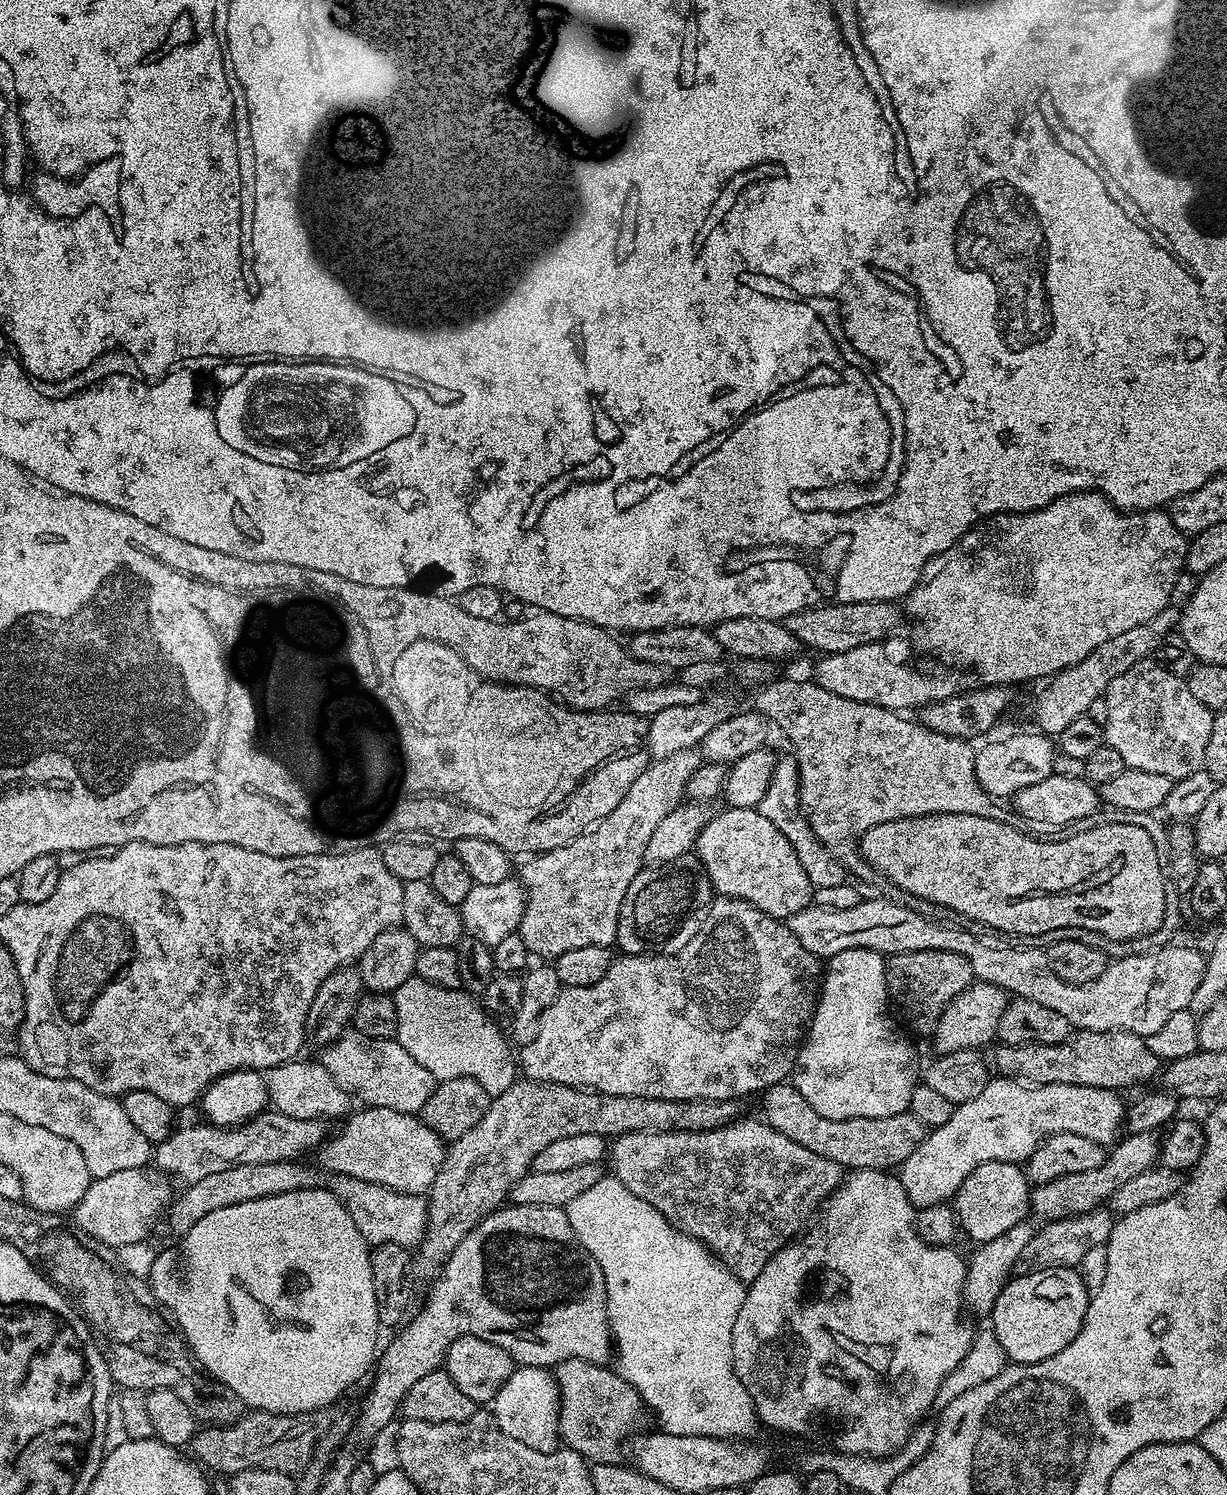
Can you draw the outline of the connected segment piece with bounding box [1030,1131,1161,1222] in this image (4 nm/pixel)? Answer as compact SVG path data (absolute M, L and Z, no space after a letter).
M1133 1132L1111 1145L1104 1157L1104 1164L1098 1170L1086 1170L1082 1174L1068 1174L1054 1182L1035 1185L1030 1192L1030 1208L1033 1213L1045 1216L1045 1221L1063 1220L1073 1214L1090 1212L1111 1201L1113 1194L1130 1178L1146 1174L1146 1170L1157 1167L1160 1159L1161 1137L1153 1132Z

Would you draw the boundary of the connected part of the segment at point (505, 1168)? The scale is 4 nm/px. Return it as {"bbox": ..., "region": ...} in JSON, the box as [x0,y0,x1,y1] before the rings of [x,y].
{"bbox":[415,1078,741,1273],"region":[[[527,1078],[517,1079],[515,1084],[511,1084],[506,1090],[502,1090],[502,1094],[492,1097],[492,1105],[488,1107],[486,1114],[482,1114],[482,1122],[478,1122],[478,1126],[474,1126],[474,1130],[466,1130],[466,1134],[462,1134],[462,1138],[451,1141],[447,1145],[444,1161],[438,1170],[438,1178],[434,1178],[431,1189],[426,1196],[428,1201],[428,1228],[424,1231],[424,1238],[420,1241],[418,1251],[415,1253],[415,1267],[419,1271],[421,1268],[424,1272],[437,1273],[441,1264],[447,1260],[448,1255],[456,1249],[458,1242],[462,1242],[462,1238],[466,1238],[466,1234],[470,1234],[470,1230],[474,1230],[474,1226],[478,1226],[484,1217],[496,1211],[497,1208],[501,1207],[509,1199],[514,1182],[518,1182],[518,1178],[522,1178],[527,1172],[532,1171],[532,1163],[539,1152],[546,1146],[552,1145],[555,1141],[561,1140],[561,1138],[570,1138],[574,1134],[598,1134],[605,1138],[615,1138],[627,1132],[705,1132],[706,1130],[723,1128],[724,1125],[732,1123],[733,1120],[741,1115],[740,1106],[734,1100],[659,1100],[658,1098],[611,1096],[610,1094],[593,1092],[590,1088],[571,1088],[570,1086],[562,1086],[561,1084],[543,1084],[537,1080],[529,1080]]]}

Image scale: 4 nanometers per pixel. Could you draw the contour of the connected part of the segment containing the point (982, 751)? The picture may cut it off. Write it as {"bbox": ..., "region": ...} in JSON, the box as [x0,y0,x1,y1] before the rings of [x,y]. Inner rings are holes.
{"bbox":[974,730,1058,798],"region":[[[1039,730],[1016,732],[1013,736],[1004,736],[1001,740],[992,740],[989,744],[977,747],[974,752],[976,780],[979,791],[988,796],[1011,798],[1018,790],[1042,782],[1042,778],[1053,775],[1058,755],[1053,741]]]}

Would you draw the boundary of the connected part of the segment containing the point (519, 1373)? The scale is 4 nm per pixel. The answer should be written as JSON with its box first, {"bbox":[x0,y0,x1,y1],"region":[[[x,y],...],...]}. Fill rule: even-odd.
{"bbox":[490,1367,560,1452],"region":[[[517,1367],[506,1378],[502,1390],[490,1401],[490,1414],[496,1420],[502,1434],[530,1446],[530,1450],[555,1452],[560,1438],[560,1391],[556,1377],[546,1368]]]}

